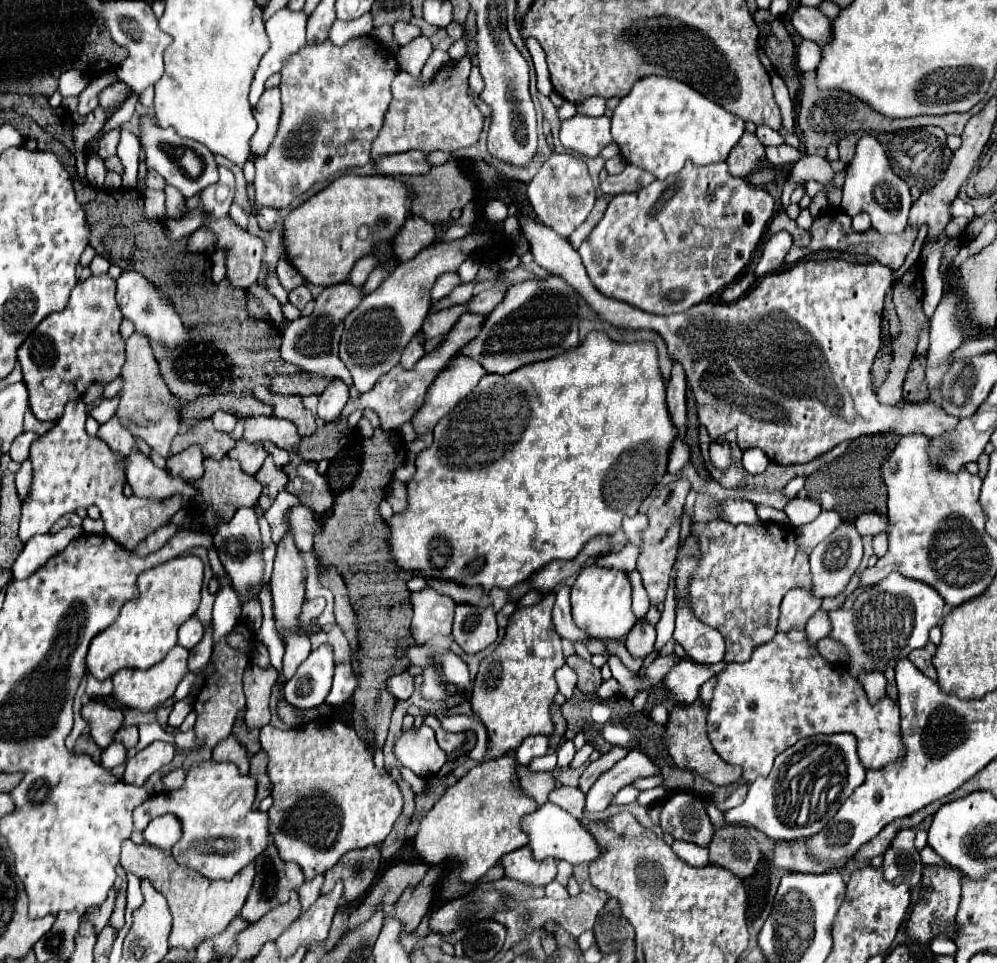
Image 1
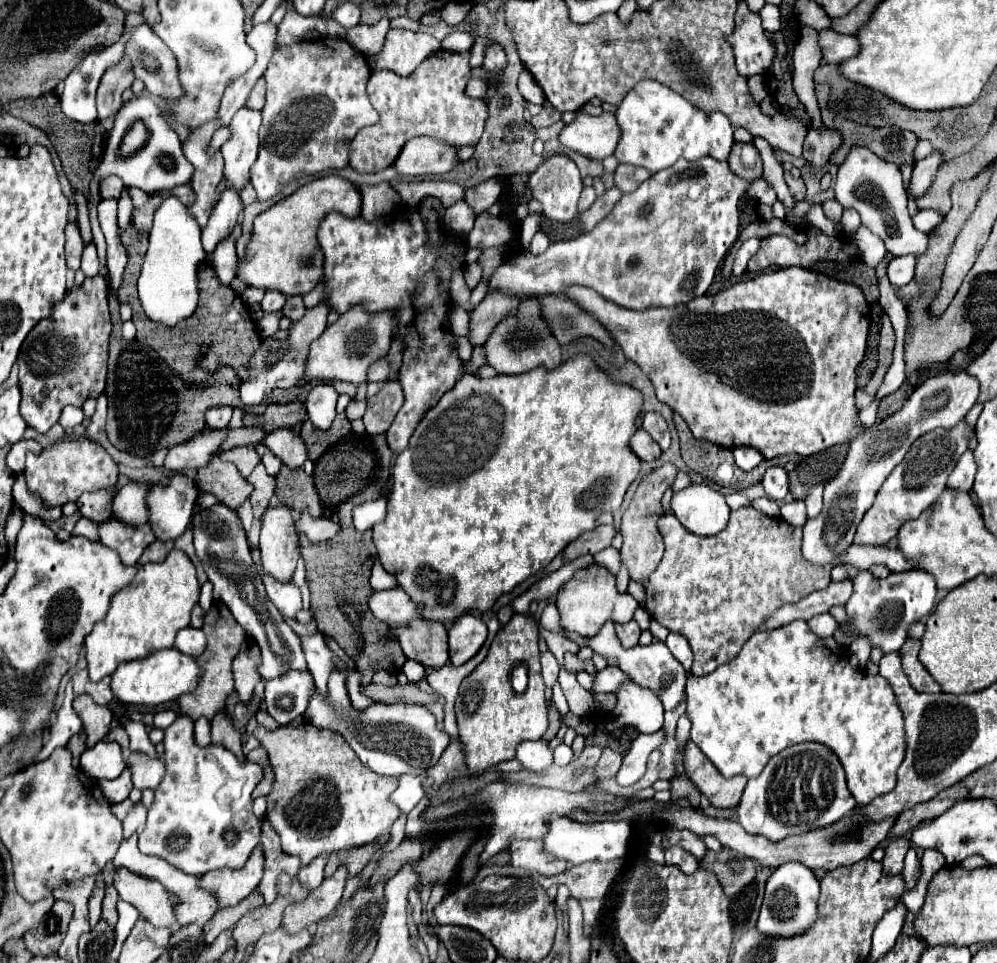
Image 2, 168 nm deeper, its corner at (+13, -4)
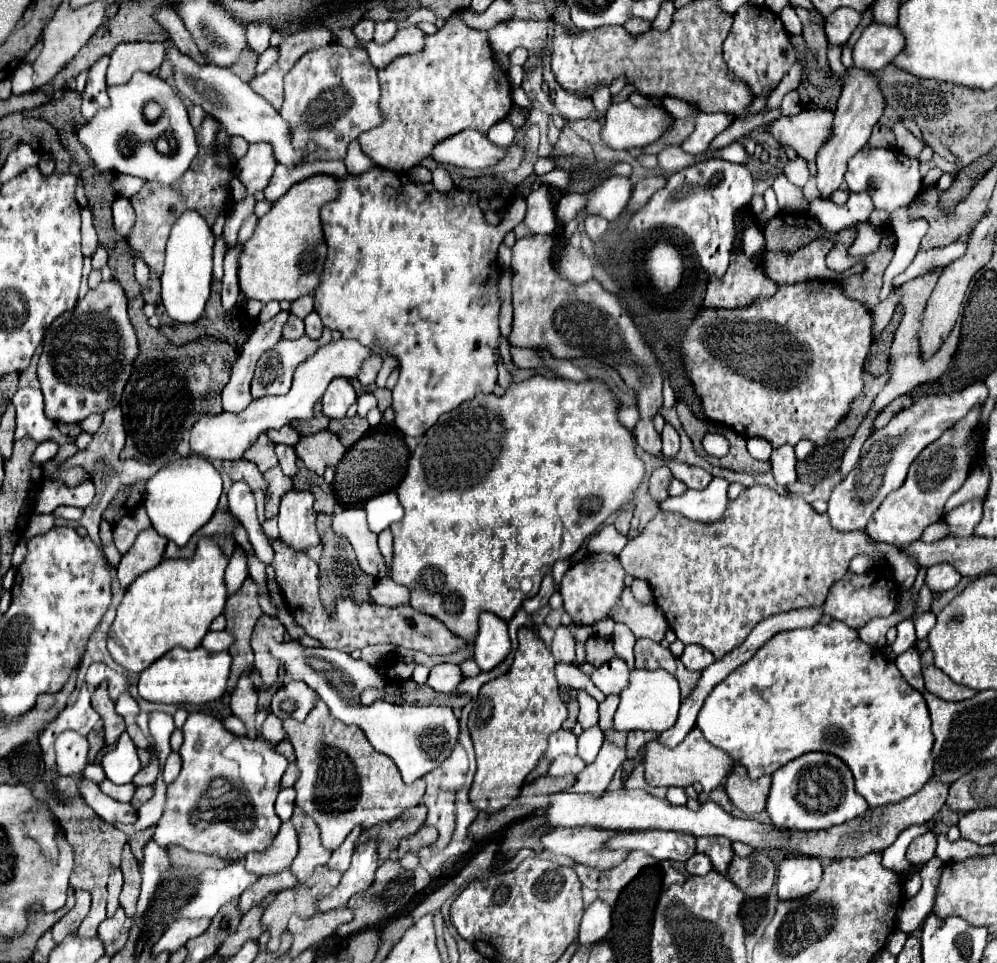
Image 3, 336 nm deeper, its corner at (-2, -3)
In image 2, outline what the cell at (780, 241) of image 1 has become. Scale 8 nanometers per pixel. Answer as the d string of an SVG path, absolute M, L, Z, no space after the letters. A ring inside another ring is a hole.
M749 239L739 247L739 251L735 255L735 265L733 265L733 275L735 277L741 277L747 271L747 265L753 259L753 255L757 253L757 249L761 249L759 239Z

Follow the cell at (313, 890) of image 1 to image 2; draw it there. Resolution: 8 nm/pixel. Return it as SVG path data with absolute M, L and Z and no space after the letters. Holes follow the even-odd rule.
M317 857L311 865L301 867L299 873L297 873L299 883L301 883L303 887L307 887L309 891L317 889L317 887L321 885L321 881L323 881L323 867L325 867L325 863L327 863L325 857Z

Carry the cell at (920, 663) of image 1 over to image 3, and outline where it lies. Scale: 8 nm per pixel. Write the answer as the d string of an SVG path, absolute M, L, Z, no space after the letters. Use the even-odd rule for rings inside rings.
M926 650L926 652L922 654L922 674L924 674L926 688L928 688L934 696L938 696L938 698L942 698L942 700L960 702L960 700L968 700L968 698L976 696L976 690L952 682L942 670L938 670L938 668L934 666L932 650Z

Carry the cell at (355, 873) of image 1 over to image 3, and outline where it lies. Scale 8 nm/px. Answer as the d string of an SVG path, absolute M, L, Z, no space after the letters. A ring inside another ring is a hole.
M418 804L416 808L412 808L412 812L408 812L408 816L402 816L400 820L392 820L392 824L378 824L376 828L364 828L358 838L358 844L376 838L380 858L388 858L398 848L398 842L404 836L414 834L424 824L424 820L426 820L426 806Z

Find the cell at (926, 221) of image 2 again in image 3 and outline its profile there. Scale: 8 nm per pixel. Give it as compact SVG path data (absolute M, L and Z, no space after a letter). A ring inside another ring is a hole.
M908 207L898 208L898 212L890 214L888 220L892 224L892 230L894 230L896 238L898 238L898 244L896 244L894 258L892 258L890 266L886 268L884 288L880 292L880 300L884 300L892 292L894 276L898 276L914 260L914 256L918 252L918 246L920 246L920 240L928 230L928 222L920 220L920 218L914 218Z

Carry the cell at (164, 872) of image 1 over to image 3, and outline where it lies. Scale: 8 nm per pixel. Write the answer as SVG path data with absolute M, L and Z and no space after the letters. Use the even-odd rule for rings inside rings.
M288 820L282 824L280 832L274 836L272 844L264 852L250 852L244 858L244 864L256 876L270 876L282 872L292 864L298 852L298 832Z

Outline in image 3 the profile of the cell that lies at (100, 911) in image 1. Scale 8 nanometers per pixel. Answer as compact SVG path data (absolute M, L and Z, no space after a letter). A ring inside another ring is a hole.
M116 868L116 870L112 870L112 876L108 880L108 916L112 916L116 912L116 908L120 906L118 904L120 890L122 890L122 872L120 872L120 868Z

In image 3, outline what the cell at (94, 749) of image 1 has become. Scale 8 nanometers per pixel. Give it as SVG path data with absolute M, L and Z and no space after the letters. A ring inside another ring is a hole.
M92 730L90 734L88 734L88 742L90 742L90 752L88 752L88 760L90 762L96 762L96 756L98 756L98 752L102 750L102 746L104 746L104 732L102 730Z

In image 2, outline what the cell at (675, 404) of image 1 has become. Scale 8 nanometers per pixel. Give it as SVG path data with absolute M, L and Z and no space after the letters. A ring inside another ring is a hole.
M649 411L643 415L643 429L661 445L661 449L665 451L671 445L671 437L669 437L669 427L663 419L661 413Z

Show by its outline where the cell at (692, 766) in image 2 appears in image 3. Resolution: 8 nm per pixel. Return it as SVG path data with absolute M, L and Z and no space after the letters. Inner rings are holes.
M736 764L732 774L728 776L724 788L732 800L732 804L742 810L744 814L756 814L764 810L768 792L772 786L772 778L770 776L762 776L758 780L752 780L746 772L744 766Z

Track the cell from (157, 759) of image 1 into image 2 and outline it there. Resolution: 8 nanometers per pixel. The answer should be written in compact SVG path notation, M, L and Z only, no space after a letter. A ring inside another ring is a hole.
M125 767L123 773L117 777L117 779L111 779L111 781L99 781L99 787L103 791L103 795L111 801L111 803L121 803L127 799L129 791L133 789L133 783L131 783L131 769Z

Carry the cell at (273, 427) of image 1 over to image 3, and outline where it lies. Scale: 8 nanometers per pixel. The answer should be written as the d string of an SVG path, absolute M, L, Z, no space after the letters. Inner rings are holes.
M324 430L312 436L302 436L300 442L294 446L294 450L308 470L316 472L318 476L324 476L324 470L328 466L336 468L340 464L348 448L340 444L338 436Z

